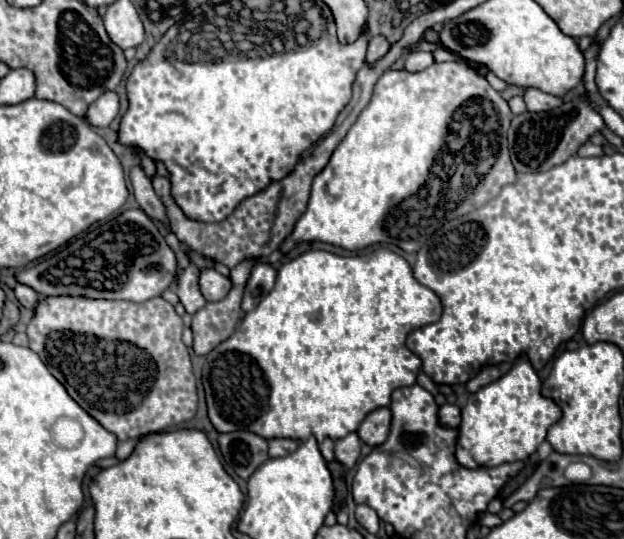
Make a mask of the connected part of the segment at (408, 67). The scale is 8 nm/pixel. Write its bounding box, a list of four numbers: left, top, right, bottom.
[404,52,434,72]

